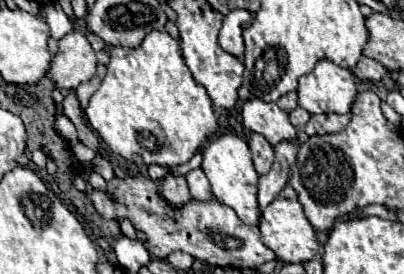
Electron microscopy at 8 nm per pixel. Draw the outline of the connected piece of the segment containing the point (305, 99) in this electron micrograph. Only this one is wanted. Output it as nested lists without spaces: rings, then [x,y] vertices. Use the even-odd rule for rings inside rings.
[[[323,59],[311,73],[299,79],[297,95],[299,107],[311,115],[319,115],[321,107],[325,113],[349,113],[357,97],[355,75]]]

